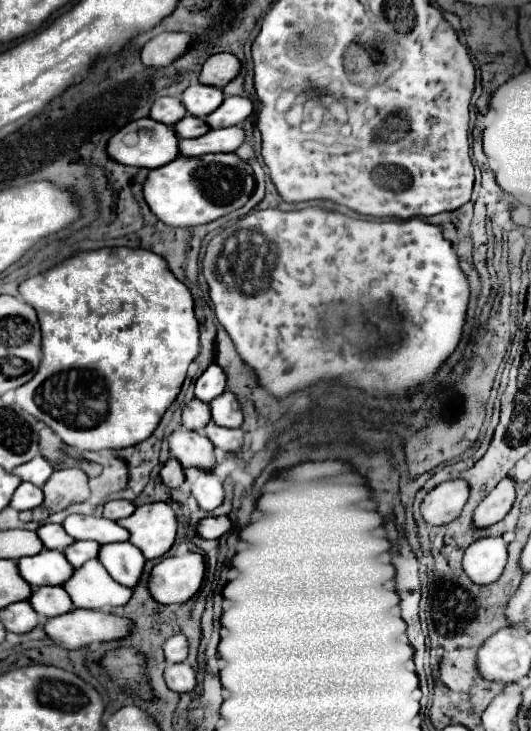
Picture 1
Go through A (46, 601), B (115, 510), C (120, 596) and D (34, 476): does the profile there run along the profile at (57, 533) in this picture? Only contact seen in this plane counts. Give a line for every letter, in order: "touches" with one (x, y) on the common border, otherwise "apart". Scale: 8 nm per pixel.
A: apart
B: apart
C: apart
D: apart

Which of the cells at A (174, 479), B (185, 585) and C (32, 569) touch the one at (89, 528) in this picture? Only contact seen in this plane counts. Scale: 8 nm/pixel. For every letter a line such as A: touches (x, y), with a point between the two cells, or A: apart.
A: apart
B: apart
C: apart

